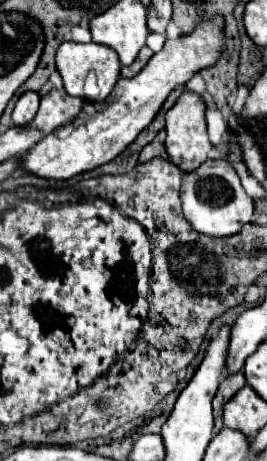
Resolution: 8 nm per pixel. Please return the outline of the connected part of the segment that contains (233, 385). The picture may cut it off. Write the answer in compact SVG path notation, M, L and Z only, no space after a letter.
M242 372L230 374L230 376L226 376L226 378L220 382L218 392L216 392L214 400L212 400L212 406L214 406L214 422L216 422L214 432L220 432L220 428L222 428L222 406L224 406L224 402L228 402L228 400L230 400L238 390L242 390L244 386L246 386L246 378L244 378Z

